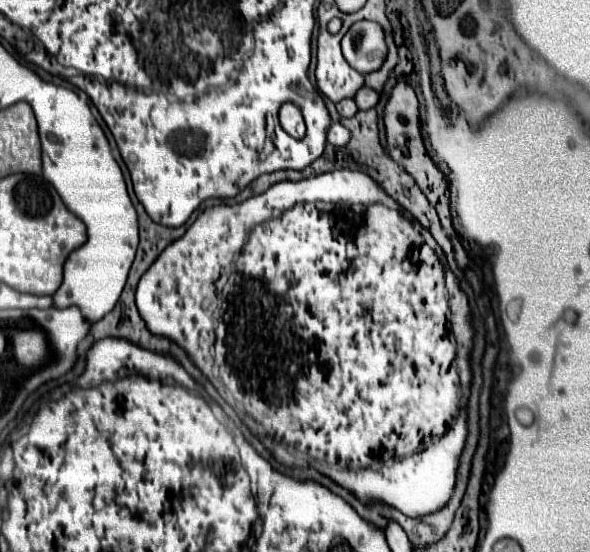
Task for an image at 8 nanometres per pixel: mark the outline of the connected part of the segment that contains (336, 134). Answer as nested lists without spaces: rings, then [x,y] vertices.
[[[336,125],[332,131],[330,131],[330,143],[332,145],[336,145],[336,147],[342,147],[342,145],[346,145],[348,141],[350,141],[350,131],[346,129],[346,127],[342,127],[342,125]]]

